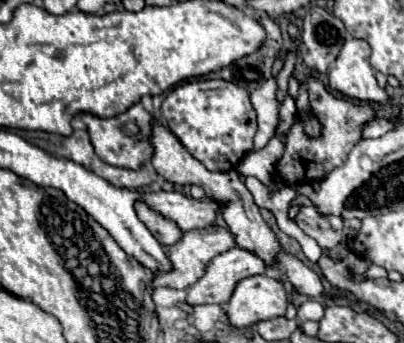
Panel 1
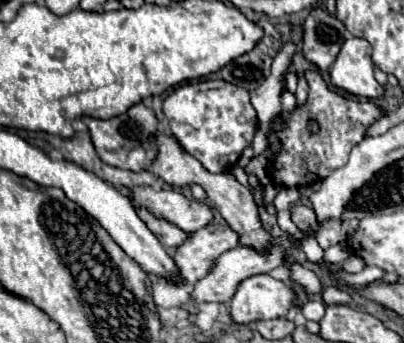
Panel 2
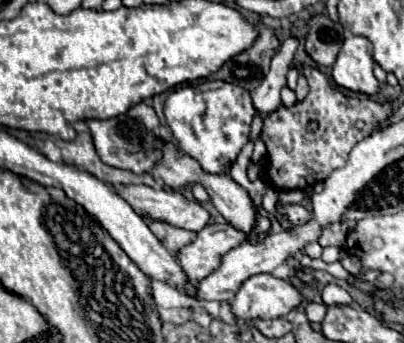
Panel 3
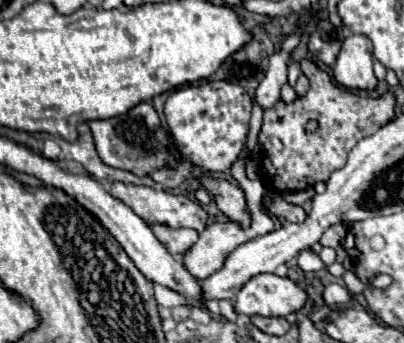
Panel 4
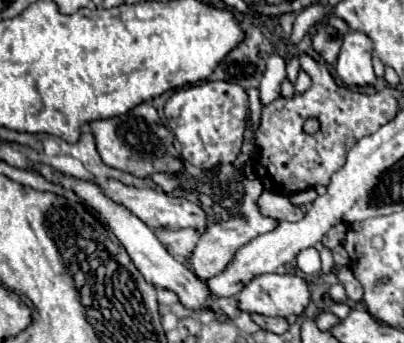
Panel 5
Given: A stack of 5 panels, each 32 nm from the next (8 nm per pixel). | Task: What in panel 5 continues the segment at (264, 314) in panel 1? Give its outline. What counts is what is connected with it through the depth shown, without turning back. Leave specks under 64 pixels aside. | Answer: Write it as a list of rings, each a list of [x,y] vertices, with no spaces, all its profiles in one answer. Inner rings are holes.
[[[262,274],[254,278],[238,296],[240,310],[264,316],[302,316],[310,302],[304,278],[296,274]]]

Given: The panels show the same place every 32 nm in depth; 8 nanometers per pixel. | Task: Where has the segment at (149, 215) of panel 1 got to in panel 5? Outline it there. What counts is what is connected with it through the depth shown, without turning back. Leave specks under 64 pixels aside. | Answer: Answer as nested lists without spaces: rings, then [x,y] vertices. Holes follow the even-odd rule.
[[[184,228],[184,230],[158,230],[156,232],[158,240],[164,244],[164,248],[168,248],[168,252],[172,252],[172,256],[188,262],[188,258],[192,256],[192,250],[198,242],[198,234],[192,228]]]

